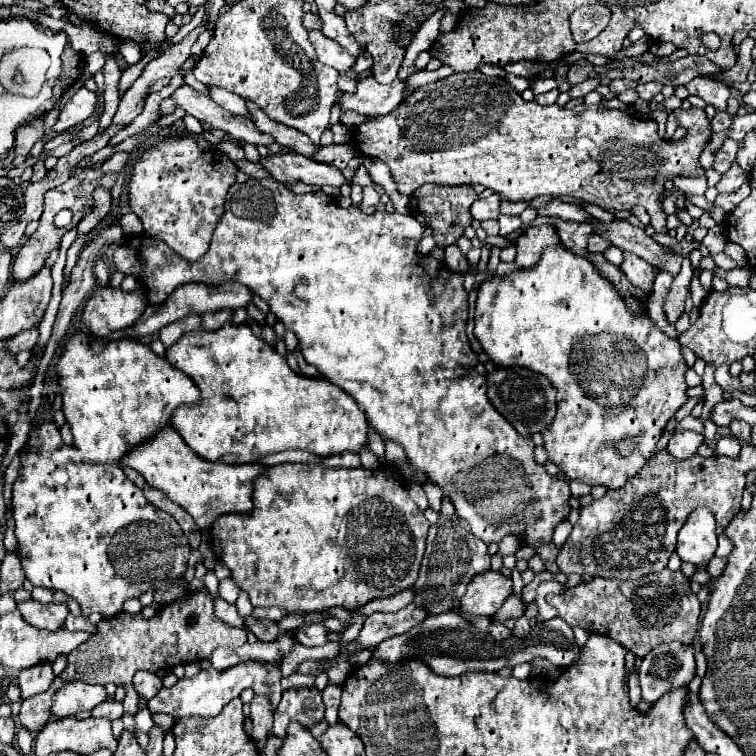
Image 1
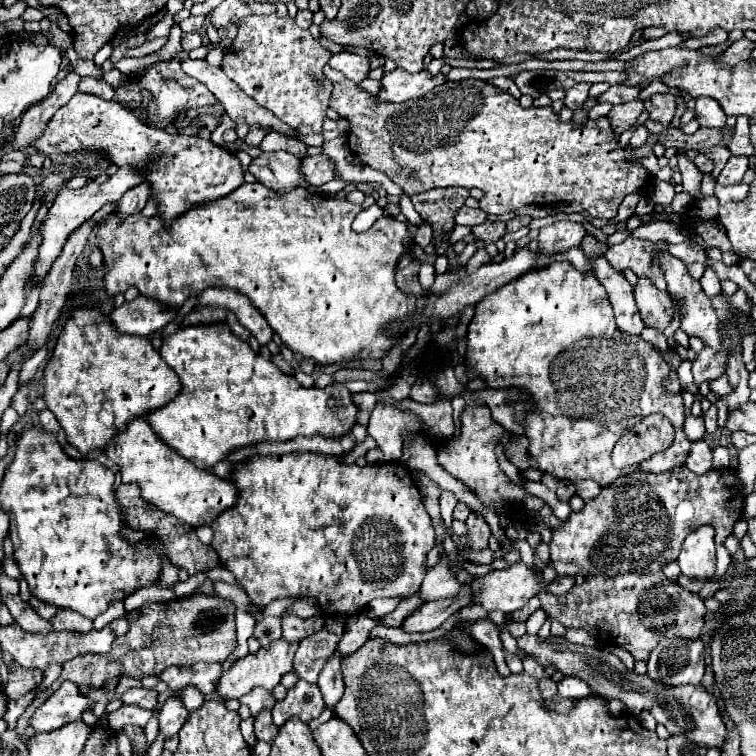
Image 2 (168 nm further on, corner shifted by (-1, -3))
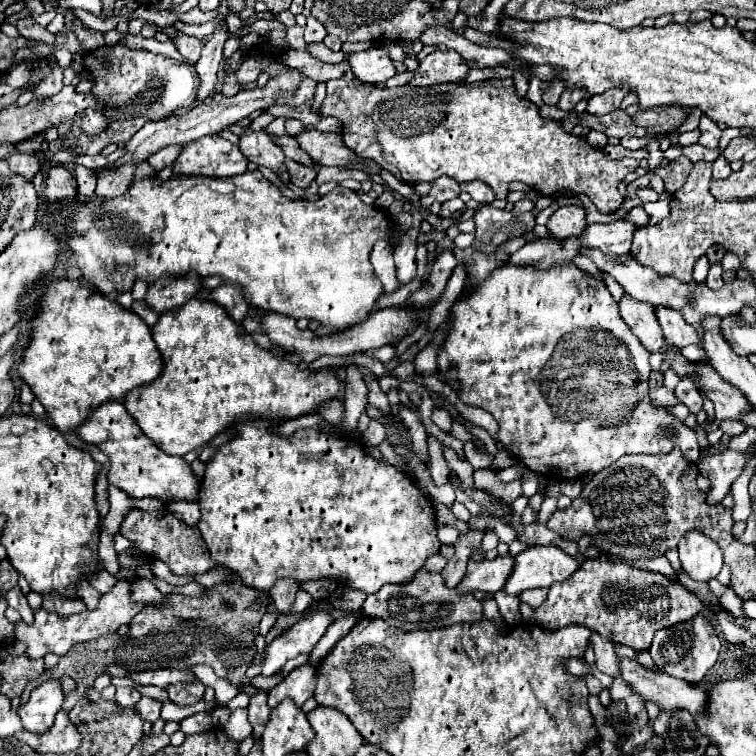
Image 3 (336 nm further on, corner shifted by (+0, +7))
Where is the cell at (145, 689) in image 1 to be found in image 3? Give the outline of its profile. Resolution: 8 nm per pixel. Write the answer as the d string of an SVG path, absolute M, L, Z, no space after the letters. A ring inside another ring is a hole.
M117 688L117 692L115 692L115 702L121 708L135 706L139 700L141 700L141 694L135 688Z

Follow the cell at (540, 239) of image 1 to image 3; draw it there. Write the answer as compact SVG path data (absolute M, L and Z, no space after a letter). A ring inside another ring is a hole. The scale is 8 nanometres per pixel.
M563 206L547 222L549 232L561 240L571 236L581 236L585 226L587 226L585 210L579 206Z

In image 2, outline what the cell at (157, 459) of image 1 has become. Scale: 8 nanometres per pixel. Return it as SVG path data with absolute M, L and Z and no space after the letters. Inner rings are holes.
M146 418L134 420L134 424L130 424L130 432L126 432L122 440L114 440L114 444L106 448L106 454L120 466L122 482L138 482L144 500L178 516L182 522L194 528L212 524L216 516L232 508L238 500L238 490L232 480L220 478L210 470L198 470L190 460L178 456L178 452L168 448L168 444L152 430Z

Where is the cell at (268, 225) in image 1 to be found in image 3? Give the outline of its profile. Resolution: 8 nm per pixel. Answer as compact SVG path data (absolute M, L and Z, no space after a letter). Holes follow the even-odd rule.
M53 166L45 178L43 202L51 214L57 210L67 212L65 226L69 252L75 254L83 278L109 300L129 292L135 280L151 284L161 276L197 272L203 278L219 276L225 282L241 284L249 304L255 308L275 310L277 314L295 320L307 318L317 320L323 326L345 328L359 324L383 294L383 286L373 272L369 254L379 236L391 236L393 222L383 210L363 204L353 190L339 190L317 202L289 200L275 184L255 170L223 180L173 174L163 182L157 176L149 176L133 182L119 198L91 198L87 204L81 204L81 208L77 196L79 190L73 174L65 166Z

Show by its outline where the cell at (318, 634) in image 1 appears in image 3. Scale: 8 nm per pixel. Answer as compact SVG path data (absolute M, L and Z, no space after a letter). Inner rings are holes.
M281 578L277 582L277 586L273 586L273 590L269 590L269 596L273 596L273 602L275 602L275 608L283 614L287 612L291 606L293 606L293 600L295 600L295 594L299 590L299 582L295 578Z

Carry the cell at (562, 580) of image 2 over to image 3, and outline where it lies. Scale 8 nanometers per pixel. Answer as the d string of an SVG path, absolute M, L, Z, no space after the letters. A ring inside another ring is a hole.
M535 546L535 548L527 548L521 554L515 556L515 568L513 574L509 576L509 582L505 584L505 592L517 596L519 592L527 590L527 588L549 588L555 582L563 582L565 578L569 578L575 570L579 568L579 562L565 554L563 550L557 550L557 546Z

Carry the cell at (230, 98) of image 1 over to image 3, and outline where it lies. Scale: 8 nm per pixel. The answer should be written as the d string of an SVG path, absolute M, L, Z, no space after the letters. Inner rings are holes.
M123 42L85 52L83 58L83 66L93 78L93 88L89 94L105 104L107 128L89 136L79 126L71 126L65 134L63 146L73 154L99 154L109 144L125 144L135 132L141 130L145 122L163 120L177 108L189 108L195 102L199 78L191 64L147 50L131 50Z

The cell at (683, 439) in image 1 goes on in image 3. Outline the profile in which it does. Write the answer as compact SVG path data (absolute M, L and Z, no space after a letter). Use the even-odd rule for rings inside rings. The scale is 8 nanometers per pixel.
M733 450L699 458L697 466L701 474L711 480L711 488L707 492L709 504L723 502L723 498L731 492L731 484L741 476L749 458L751 456L747 452L733 452Z

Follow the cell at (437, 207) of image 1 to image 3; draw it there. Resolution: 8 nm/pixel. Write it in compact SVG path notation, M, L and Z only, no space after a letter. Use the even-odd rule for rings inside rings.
M441 176L433 182L431 192L421 200L421 204L423 204L423 208L429 208L433 202L447 202L447 200L459 196L459 192L461 192L459 184L453 178Z

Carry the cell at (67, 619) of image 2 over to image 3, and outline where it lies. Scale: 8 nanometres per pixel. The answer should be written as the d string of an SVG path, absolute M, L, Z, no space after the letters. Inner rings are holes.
M43 596L43 606L49 610L49 612L57 612L61 616L71 616L71 614L79 614L79 612L85 612L85 604L81 598L61 598L55 600L57 596Z

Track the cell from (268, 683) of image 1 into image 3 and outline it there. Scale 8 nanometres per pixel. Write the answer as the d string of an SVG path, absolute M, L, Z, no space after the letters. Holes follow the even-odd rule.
M317 610L315 614L299 620L281 636L277 636L271 644L267 644L265 662L263 662L263 676L273 676L279 672L281 664L299 656L311 654L315 644L321 640L325 630L335 618L325 610Z

